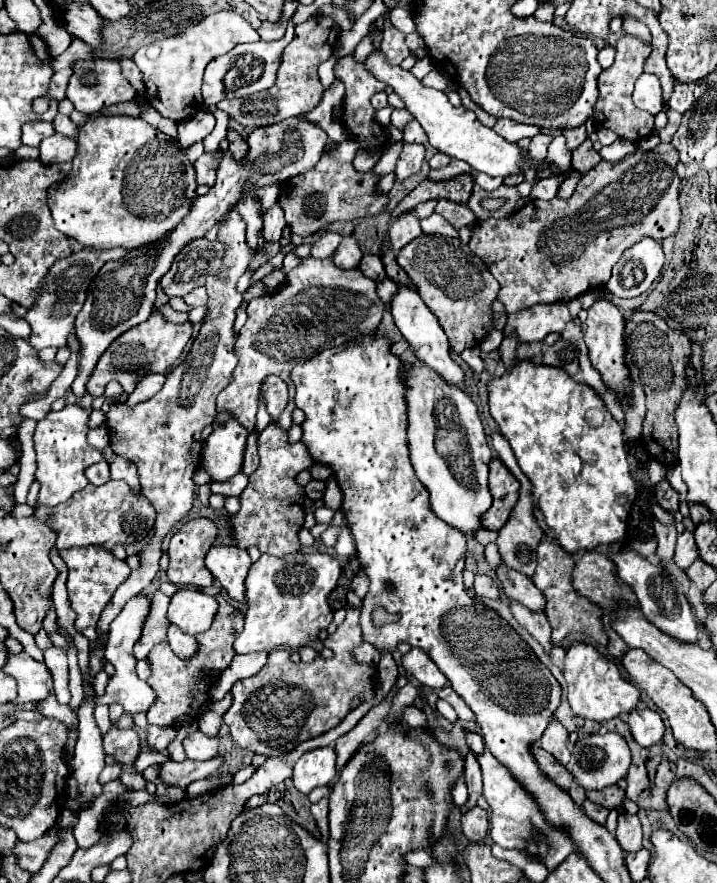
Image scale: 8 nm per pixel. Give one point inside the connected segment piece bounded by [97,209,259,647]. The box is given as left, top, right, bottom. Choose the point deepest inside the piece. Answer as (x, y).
(162, 436)

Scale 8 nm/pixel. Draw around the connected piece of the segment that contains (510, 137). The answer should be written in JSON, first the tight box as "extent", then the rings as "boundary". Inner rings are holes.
{"extent":[497,119,541,143],"boundary":[[[499,119],[497,121],[497,133],[509,141],[509,143],[517,143],[519,139],[523,137],[535,137],[541,133],[539,127],[533,127],[533,125],[521,125],[517,121],[511,121],[511,119]]]}

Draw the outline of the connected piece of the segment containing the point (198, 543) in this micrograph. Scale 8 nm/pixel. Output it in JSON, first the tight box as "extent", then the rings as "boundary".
{"extent":[167,519,217,587],"boundary":[[[193,519],[185,523],[169,545],[167,577],[175,585],[209,587],[213,577],[205,567],[205,555],[211,549],[217,535],[217,527],[209,519]]]}

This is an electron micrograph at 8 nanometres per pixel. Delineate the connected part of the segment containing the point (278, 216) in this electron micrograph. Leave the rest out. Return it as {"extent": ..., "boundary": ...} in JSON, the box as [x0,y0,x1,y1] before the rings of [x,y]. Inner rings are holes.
{"extent":[263,205,285,243],"boundary":[[[275,205],[273,209],[269,209],[263,217],[263,235],[267,243],[277,243],[281,239],[281,233],[285,229],[285,219],[283,219],[283,209],[279,205]]]}

